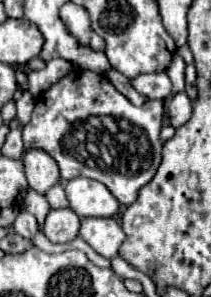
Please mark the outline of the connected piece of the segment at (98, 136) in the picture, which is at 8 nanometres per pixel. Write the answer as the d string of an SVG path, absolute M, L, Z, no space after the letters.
M73 66L65 78L37 98L31 122L23 130L23 142L25 150L43 148L57 162L61 182L75 176L99 180L121 206L129 206L161 164L161 122L161 100L149 100L137 108L105 74Z

